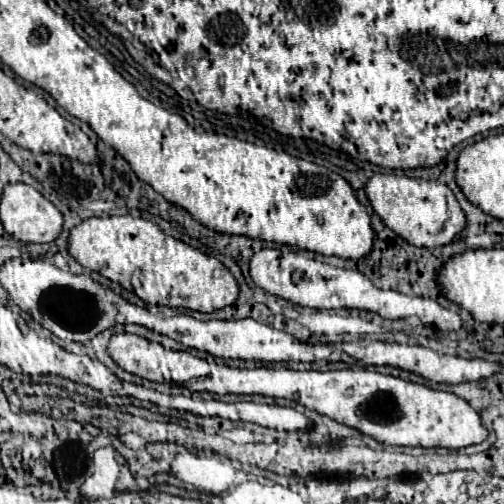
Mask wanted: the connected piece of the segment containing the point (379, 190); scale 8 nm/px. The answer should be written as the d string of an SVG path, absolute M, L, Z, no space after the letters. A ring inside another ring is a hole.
M394 172L376 173L366 183L366 195L372 203L372 209L382 217L382 221L402 239L414 247L442 247L450 245L456 235L464 229L464 211L456 201L456 195L448 185L424 179L410 179L406 175L394 175Z

